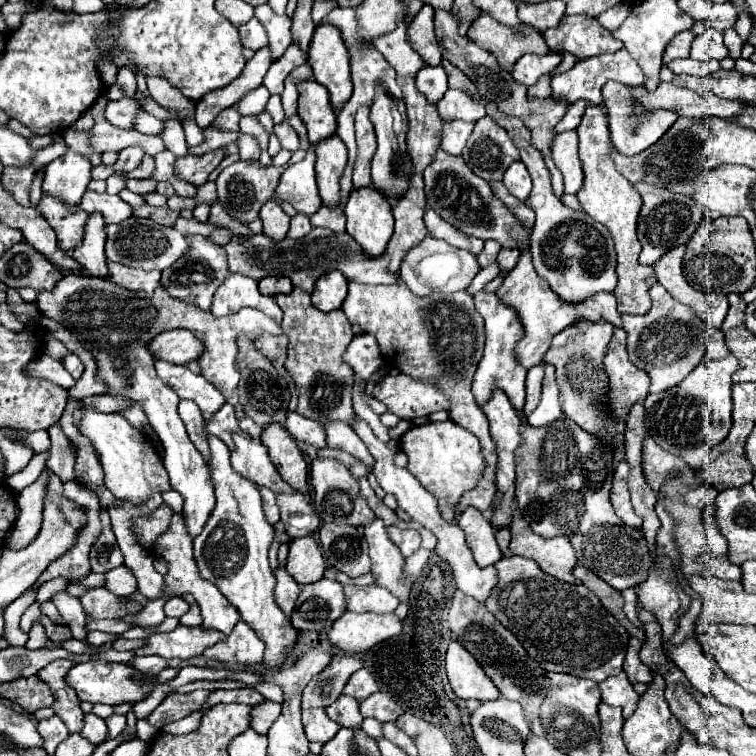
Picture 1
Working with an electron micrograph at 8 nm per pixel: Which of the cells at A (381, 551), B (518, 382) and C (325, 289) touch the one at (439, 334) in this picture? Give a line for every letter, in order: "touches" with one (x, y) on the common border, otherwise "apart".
A: apart
B: touches (483, 350)
C: touches (346, 294)

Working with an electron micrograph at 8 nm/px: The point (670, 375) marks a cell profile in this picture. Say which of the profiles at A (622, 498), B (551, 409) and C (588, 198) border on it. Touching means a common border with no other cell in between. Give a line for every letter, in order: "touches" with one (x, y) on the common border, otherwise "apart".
A: apart
B: apart
C: touches (649, 297)

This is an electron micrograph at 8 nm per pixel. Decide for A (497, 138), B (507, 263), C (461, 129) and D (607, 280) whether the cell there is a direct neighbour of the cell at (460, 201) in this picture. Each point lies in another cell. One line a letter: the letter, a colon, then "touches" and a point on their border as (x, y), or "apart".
A: touches (472, 170)
B: touches (510, 249)
C: touches (448, 152)
D: touches (531, 238)

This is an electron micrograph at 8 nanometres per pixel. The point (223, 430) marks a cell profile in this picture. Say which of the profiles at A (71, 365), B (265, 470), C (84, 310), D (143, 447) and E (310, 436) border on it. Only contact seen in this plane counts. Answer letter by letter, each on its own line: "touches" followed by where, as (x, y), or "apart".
A: apart
B: touches (232, 437)
C: touches (235, 415)
D: apart
E: apart

